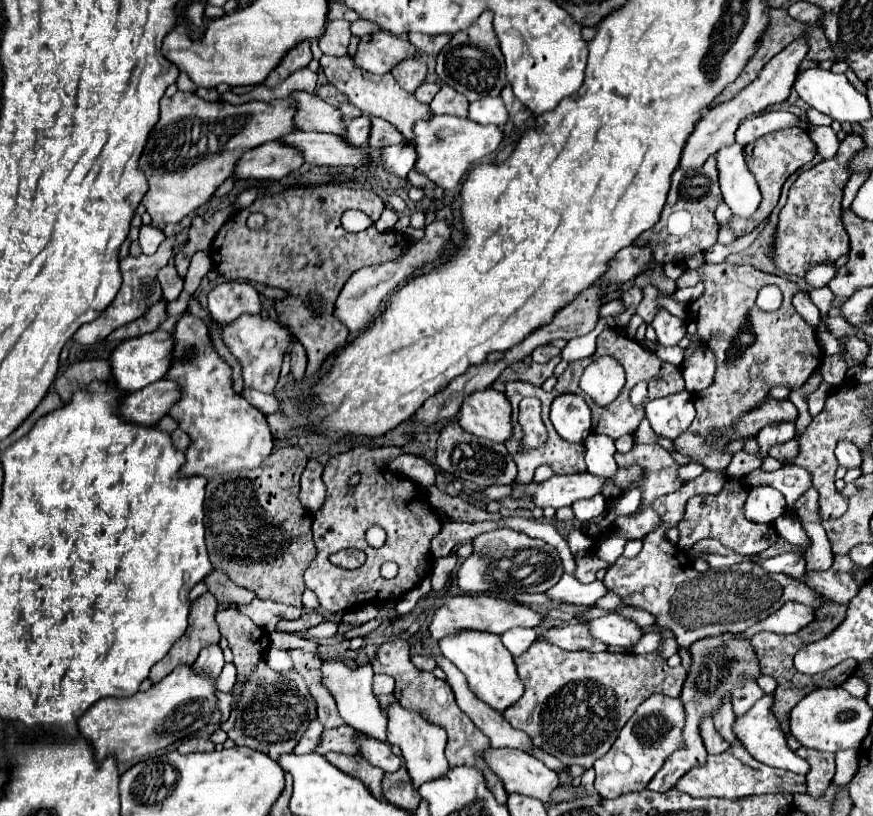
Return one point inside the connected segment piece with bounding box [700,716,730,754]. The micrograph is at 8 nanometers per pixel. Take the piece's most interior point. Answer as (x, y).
(715, 744)

